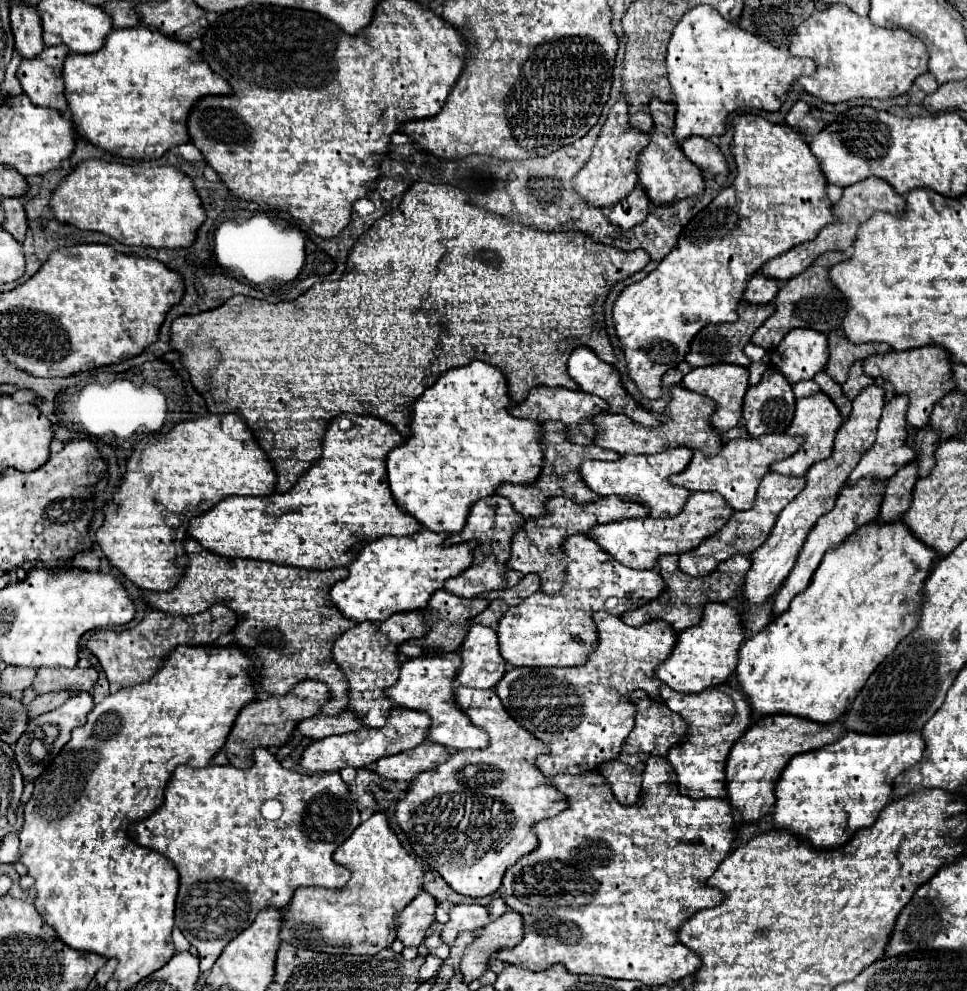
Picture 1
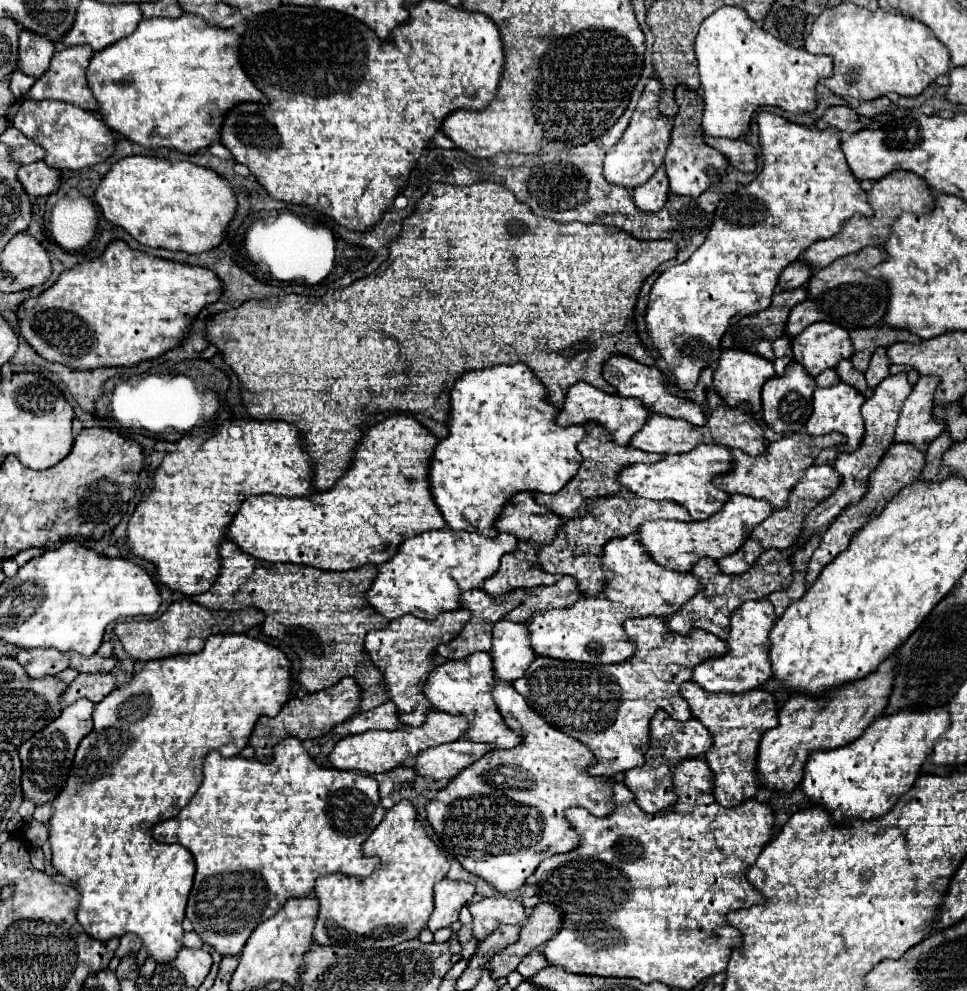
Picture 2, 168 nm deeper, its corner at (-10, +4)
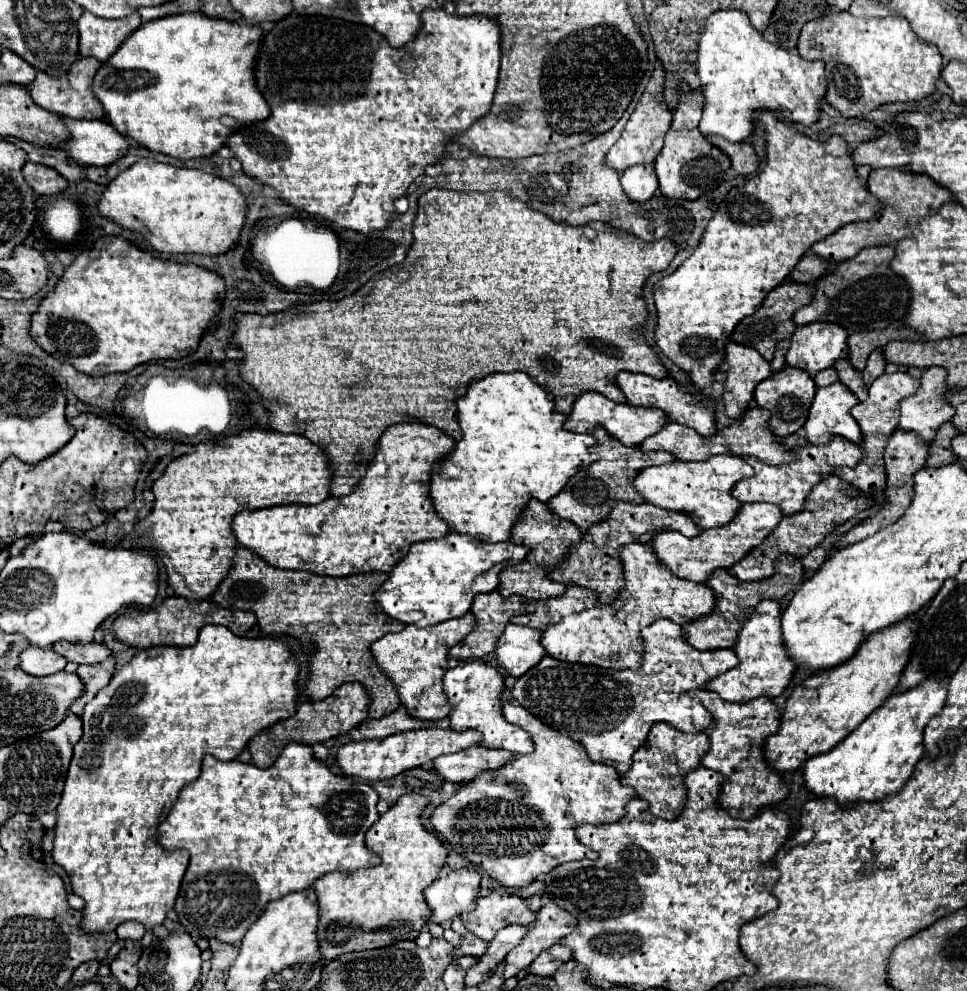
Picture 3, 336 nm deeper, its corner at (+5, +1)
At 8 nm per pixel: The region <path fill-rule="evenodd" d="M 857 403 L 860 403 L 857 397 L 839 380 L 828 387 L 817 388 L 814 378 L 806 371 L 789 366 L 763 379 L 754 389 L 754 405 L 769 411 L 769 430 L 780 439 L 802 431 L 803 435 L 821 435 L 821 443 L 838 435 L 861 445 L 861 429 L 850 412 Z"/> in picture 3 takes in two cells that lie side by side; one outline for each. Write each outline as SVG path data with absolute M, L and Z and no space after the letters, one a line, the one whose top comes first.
M785 366L778 373L771 374L758 383L754 389L754 405L769 411L769 430L776 435L776 438L785 438L793 433L799 433L803 428L816 389L814 378L811 378L806 371Z
M839 380L828 387L817 388L807 421L801 429L802 434L821 435L821 443L838 435L851 443L861 445L861 429L850 412L857 403L860 403L857 397Z

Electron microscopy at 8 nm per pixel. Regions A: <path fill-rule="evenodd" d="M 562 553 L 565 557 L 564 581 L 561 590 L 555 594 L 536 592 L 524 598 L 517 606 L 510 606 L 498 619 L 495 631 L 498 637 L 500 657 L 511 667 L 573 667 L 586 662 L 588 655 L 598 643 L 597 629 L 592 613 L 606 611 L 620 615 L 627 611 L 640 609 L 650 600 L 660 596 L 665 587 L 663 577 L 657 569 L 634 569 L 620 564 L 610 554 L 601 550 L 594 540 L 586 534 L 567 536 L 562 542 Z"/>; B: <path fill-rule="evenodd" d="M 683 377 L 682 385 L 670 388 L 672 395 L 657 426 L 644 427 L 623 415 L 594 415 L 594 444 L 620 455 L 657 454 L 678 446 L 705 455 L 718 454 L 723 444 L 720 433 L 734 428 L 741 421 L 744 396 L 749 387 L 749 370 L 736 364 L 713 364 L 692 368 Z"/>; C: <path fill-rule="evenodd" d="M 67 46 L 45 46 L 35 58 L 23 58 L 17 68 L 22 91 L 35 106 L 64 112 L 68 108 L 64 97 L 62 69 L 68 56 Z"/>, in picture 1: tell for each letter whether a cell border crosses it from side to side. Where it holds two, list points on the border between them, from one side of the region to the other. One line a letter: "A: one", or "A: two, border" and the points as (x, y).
A: one
B: two, border (682, 384), (713, 402), (708, 422), (719, 433)
C: one

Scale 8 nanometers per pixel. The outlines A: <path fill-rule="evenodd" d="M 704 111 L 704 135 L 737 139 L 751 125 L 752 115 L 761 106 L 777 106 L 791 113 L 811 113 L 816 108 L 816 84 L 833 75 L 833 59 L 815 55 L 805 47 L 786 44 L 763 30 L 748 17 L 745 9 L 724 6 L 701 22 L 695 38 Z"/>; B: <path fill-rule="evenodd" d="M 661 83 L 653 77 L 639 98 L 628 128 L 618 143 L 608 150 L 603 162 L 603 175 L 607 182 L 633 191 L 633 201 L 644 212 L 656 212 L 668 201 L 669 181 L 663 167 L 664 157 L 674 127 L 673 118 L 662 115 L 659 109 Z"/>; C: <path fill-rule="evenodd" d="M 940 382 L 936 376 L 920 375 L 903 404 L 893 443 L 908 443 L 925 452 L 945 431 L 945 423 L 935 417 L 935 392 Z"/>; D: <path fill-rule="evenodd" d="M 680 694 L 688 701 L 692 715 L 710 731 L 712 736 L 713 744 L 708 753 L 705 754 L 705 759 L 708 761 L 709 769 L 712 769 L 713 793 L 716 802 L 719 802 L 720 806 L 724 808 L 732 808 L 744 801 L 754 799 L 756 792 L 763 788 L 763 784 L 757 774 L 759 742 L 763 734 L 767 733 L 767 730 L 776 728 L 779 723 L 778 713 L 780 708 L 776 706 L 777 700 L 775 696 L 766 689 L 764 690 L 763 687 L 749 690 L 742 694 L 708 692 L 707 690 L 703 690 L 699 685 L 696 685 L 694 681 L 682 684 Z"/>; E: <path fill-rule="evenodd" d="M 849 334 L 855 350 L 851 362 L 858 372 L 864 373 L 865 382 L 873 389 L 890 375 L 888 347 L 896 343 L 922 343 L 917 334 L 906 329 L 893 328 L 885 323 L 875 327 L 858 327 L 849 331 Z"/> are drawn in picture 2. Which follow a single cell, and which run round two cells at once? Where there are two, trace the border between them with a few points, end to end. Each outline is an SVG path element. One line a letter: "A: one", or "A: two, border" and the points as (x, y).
A: one
B: two, border (662, 167), (659, 167), (645, 181), (632, 190)
C: one
D: one
E: two, border (886, 349), (881, 346), (873, 353), (864, 373)

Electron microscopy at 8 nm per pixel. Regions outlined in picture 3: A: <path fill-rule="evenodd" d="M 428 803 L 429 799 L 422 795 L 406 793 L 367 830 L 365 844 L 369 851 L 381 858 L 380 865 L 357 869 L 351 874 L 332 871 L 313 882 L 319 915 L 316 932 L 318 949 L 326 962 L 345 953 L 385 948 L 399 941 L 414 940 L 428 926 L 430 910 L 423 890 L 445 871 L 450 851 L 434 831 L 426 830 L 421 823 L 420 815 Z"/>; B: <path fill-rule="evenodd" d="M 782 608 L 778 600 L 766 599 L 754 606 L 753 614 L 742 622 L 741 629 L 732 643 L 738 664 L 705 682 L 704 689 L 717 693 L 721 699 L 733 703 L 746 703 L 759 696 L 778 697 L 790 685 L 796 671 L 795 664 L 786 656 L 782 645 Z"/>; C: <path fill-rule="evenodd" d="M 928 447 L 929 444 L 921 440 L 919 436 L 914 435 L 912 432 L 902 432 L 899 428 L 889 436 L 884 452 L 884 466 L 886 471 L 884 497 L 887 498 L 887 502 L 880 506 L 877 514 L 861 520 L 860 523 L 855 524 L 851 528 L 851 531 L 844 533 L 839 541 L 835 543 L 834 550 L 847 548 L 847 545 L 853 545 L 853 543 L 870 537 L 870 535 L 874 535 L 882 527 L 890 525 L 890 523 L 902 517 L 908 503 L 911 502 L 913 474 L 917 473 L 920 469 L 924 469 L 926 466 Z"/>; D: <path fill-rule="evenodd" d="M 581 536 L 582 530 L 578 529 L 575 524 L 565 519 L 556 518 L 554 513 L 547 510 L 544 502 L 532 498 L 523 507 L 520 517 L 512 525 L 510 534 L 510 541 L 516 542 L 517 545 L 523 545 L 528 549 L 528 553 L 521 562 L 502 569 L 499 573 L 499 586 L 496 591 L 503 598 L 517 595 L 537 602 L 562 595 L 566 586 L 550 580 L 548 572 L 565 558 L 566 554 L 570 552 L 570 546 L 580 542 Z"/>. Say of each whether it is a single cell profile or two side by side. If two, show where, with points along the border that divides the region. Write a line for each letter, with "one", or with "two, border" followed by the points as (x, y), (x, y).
A: one
B: one
C: one
D: one

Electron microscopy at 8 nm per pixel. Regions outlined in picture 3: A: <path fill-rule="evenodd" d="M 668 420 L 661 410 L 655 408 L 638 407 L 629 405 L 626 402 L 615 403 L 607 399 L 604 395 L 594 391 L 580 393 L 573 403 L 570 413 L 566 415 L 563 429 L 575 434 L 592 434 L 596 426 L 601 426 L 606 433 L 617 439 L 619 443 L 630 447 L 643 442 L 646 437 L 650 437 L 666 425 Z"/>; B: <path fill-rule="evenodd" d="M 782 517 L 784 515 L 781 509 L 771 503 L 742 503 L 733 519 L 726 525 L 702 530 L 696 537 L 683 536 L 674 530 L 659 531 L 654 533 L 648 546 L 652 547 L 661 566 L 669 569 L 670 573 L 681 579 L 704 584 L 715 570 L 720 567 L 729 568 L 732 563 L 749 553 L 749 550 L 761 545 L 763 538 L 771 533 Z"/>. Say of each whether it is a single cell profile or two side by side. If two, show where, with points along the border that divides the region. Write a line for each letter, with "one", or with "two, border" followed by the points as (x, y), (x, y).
A: one
B: one

